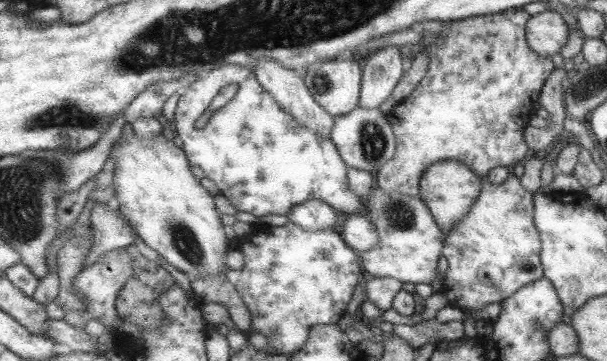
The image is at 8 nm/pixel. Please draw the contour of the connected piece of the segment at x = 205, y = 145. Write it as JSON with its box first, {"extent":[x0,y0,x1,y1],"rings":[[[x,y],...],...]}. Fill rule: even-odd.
{"extent":[174,64,367,217],"rings":[[[228,64],[203,75],[203,78],[194,83],[190,91],[180,98],[174,128],[176,134],[183,140],[183,147],[190,157],[190,162],[201,167],[206,176],[216,181],[222,193],[230,198],[240,211],[253,213],[256,217],[287,216],[298,204],[306,200],[322,199],[332,204],[340,213],[346,213],[348,216],[367,214],[366,200],[351,187],[350,166],[342,158],[342,153],[334,139],[320,136],[318,131],[300,124],[300,121],[286,111],[282,104],[278,103],[278,99],[266,90],[253,68]],[[230,84],[239,85],[236,98],[222,110],[218,109],[205,129],[197,128],[197,121],[212,106],[214,98],[220,94],[224,86],[230,86]]]}

